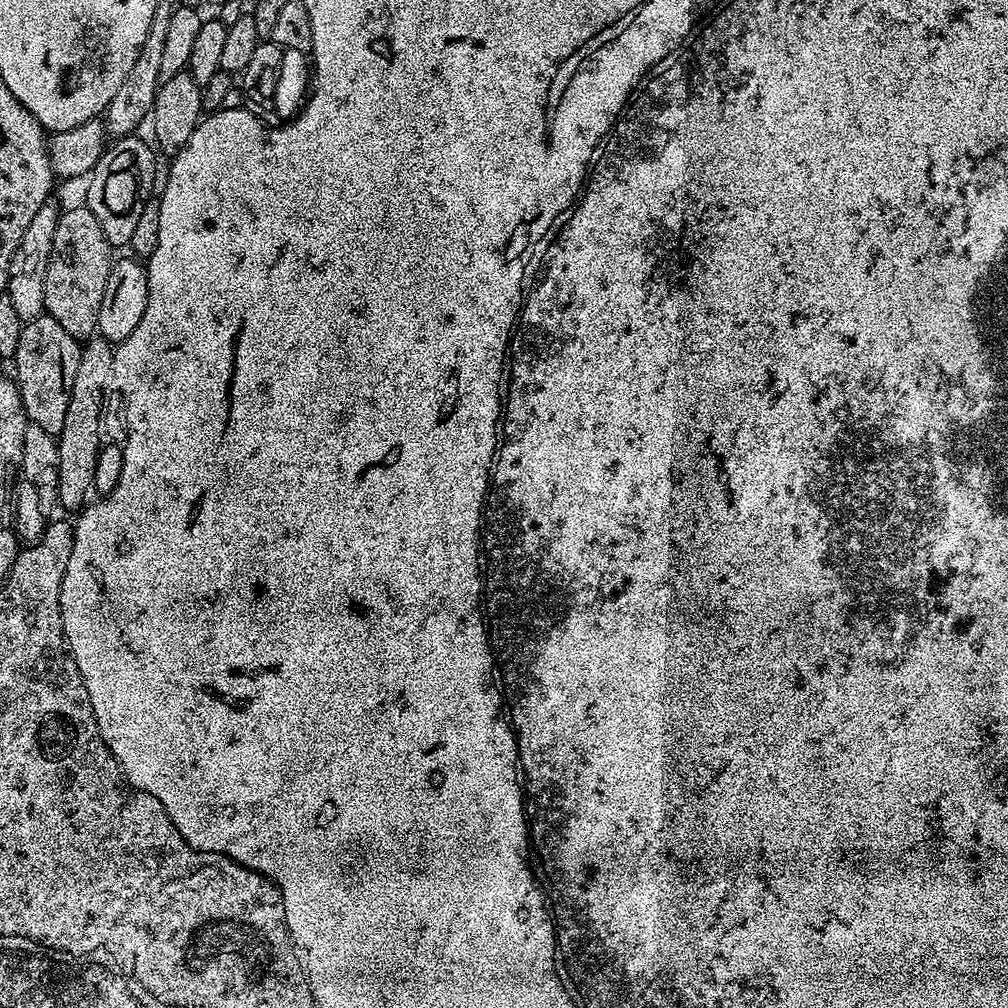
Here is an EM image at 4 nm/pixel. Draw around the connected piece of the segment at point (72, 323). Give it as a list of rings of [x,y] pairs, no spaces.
[[[87,206],[60,212],[54,242],[50,246],[50,262],[46,262],[44,311],[75,340],[83,342],[97,335],[98,309],[102,306],[102,294],[106,290],[106,278],[110,278],[113,259],[114,249],[106,234],[102,234],[98,218],[94,218]]]

